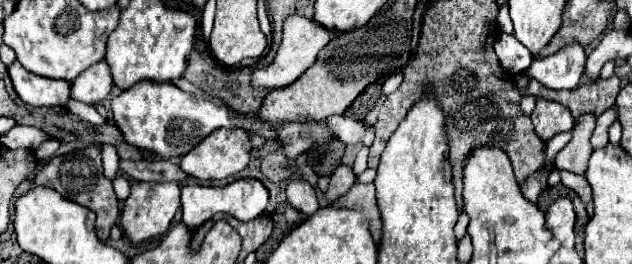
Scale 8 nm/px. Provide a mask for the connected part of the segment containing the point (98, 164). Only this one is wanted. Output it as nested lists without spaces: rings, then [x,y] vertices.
[[[86,146],[82,150],[74,150],[68,154],[54,156],[34,178],[36,184],[40,186],[50,186],[68,200],[90,208],[96,214],[96,232],[100,240],[106,240],[110,236],[110,228],[118,224],[120,220],[120,202],[112,190],[112,182],[104,176],[102,168],[102,156],[98,146]]]

